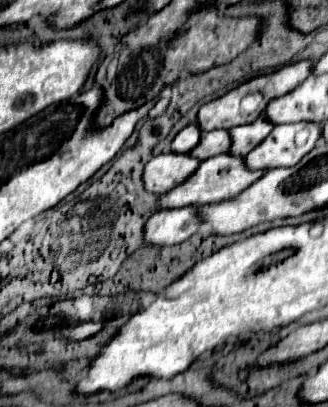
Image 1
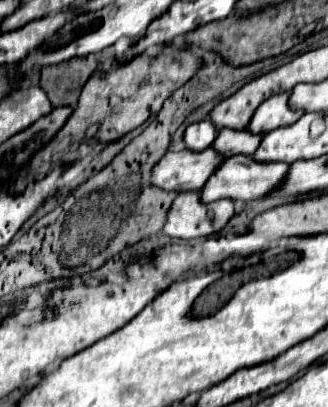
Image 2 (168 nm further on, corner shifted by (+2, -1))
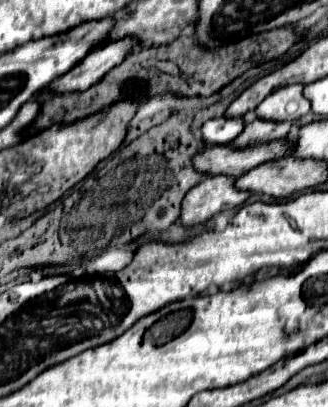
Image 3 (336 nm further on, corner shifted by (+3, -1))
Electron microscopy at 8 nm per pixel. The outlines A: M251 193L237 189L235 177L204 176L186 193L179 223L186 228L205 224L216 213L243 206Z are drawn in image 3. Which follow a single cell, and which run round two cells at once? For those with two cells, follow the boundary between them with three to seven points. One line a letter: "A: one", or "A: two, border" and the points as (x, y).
A: one

